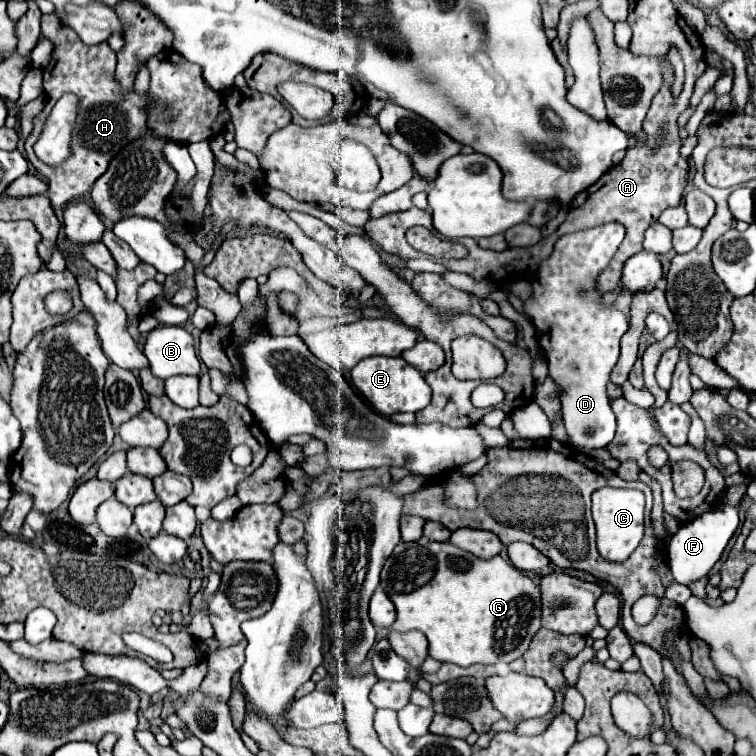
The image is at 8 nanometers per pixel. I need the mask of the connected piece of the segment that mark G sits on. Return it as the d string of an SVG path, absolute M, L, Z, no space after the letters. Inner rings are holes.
M422 536L416 542L400 542L394 548L382 568L380 586L396 606L396 622L392 624L392 630L424 632L430 642L430 656L438 662L452 662L464 668L478 662L508 664L524 656L530 640L540 630L540 588L502 556L482 560L470 552L452 546L450 542L434 542Z

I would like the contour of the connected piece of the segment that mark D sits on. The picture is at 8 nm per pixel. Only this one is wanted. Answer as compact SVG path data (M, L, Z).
M602 224L562 236L550 258L538 268L532 296L524 302L524 314L536 328L536 338L548 362L548 376L560 392L566 434L580 450L606 448L616 432L606 386L618 362L620 338L628 330L628 318L616 306L606 306L596 288L598 274L610 264L624 240L622 224Z

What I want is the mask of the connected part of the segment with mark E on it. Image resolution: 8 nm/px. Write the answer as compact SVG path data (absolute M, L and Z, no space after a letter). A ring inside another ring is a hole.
M370 356L360 360L351 372L352 385L365 398L368 404L382 416L392 416L396 412L418 412L430 404L432 392L414 366L406 364L402 358Z

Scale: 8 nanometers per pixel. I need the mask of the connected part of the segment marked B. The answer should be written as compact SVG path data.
M158 326L152 332L148 332L146 344L144 344L144 356L150 362L152 374L162 380L176 376L176 374L194 376L194 374L200 374L200 368L202 368L202 362L198 360L196 350L194 350L194 340L182 326Z

